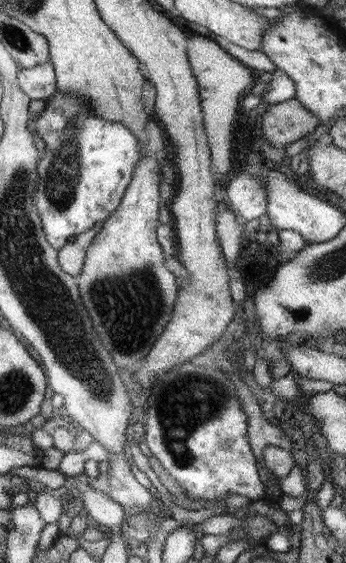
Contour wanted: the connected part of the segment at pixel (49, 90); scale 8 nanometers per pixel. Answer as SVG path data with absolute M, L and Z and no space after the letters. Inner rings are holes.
M49 60L35 68L21 69L16 79L30 100L47 100L56 92L56 74Z

